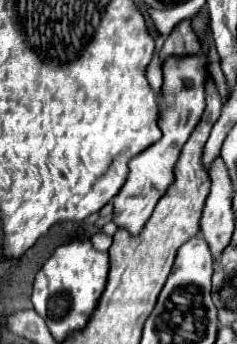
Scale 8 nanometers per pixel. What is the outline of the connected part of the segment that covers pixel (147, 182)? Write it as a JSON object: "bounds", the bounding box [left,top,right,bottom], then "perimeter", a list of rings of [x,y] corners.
{"bounds":[112,53,208,235],"perimeter":[[[204,53],[192,57],[174,57],[174,59],[170,57],[164,63],[162,71],[164,71],[164,85],[162,85],[162,99],[158,101],[162,139],[150,145],[146,151],[138,153],[134,159],[130,159],[128,163],[130,175],[120,193],[112,199],[116,213],[114,223],[118,227],[128,229],[132,235],[142,231],[158,199],[168,191],[170,183],[174,183],[174,167],[178,163],[178,155],[204,111],[204,79],[208,75],[208,57]]]}

